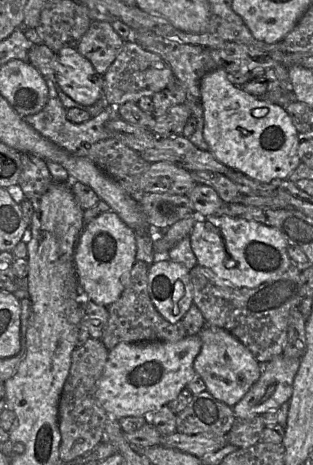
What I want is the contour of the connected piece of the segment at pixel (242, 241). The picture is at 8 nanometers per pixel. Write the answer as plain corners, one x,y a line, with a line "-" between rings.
205,216
205,217
206,218
204,220
196,221
189,237
191,242
191,248
197,258
198,265
200,265
204,269
208,278
210,278
216,285
229,288
242,288
242,287
255,288
261,285
262,283
274,279
279,275
283,274
293,264
287,253
288,248
287,241
279,230
258,223
253,220
234,219
228,216

